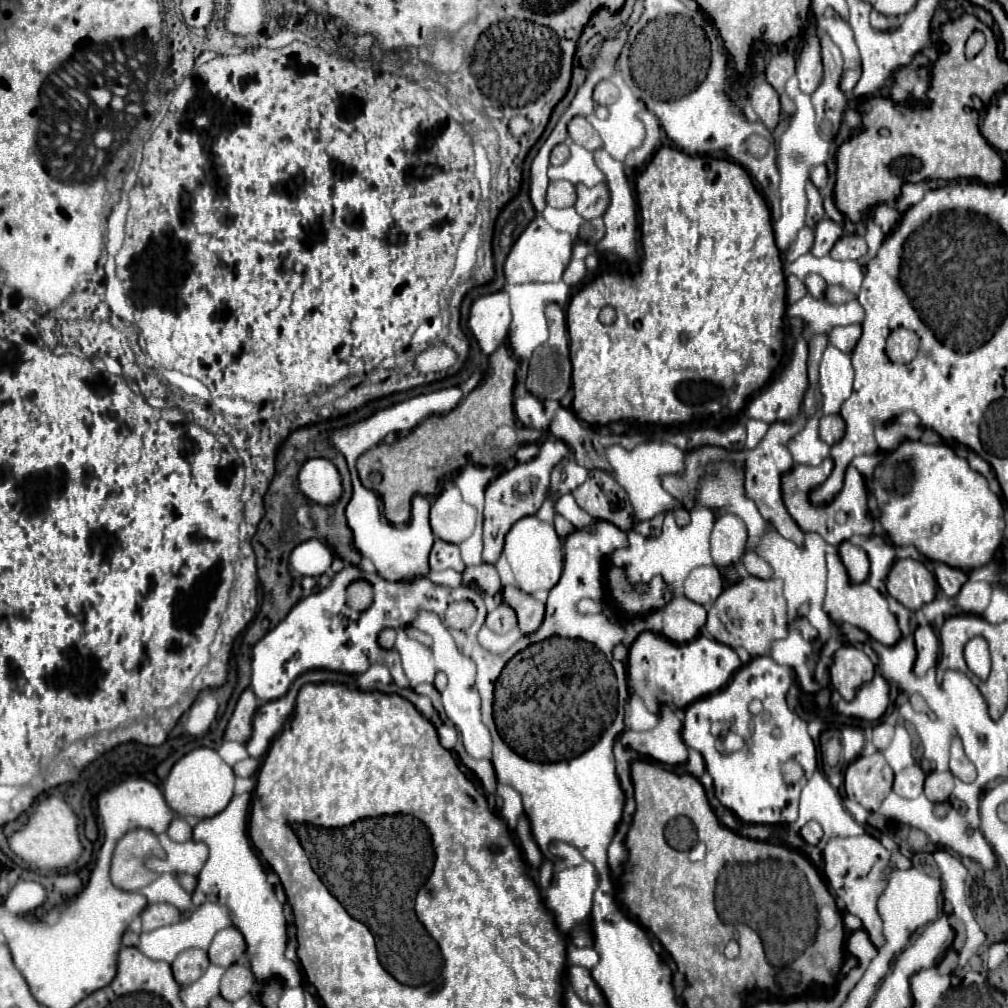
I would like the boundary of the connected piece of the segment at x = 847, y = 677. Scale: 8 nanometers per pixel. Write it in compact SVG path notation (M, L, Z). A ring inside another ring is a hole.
M842 646L835 653L835 661L829 669L833 687L841 693L845 701L851 701L857 689L869 683L875 675L875 665L871 659L855 646Z

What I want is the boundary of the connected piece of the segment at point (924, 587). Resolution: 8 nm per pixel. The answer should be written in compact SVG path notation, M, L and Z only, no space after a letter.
M899 559L889 571L887 591L909 611L919 611L925 603L935 599L937 581L923 563L913 559Z

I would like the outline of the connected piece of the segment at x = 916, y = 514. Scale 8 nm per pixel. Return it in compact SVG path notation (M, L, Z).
M905 441L895 451L885 455L873 479L867 481L881 509L881 525L895 545L913 545L921 555L941 561L963 571L987 565L1003 545L1003 505L983 475L973 471L969 463L957 457L947 445L923 445L921 441Z

